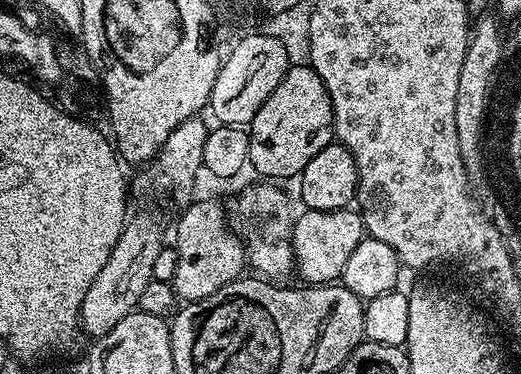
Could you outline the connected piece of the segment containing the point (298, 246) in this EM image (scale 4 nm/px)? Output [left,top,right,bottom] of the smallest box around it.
[291,209,365,285]

